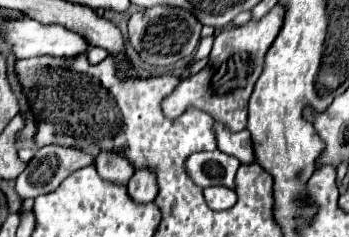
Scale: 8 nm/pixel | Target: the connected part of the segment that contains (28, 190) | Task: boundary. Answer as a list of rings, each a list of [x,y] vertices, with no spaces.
[[[48,145],[36,151],[26,169],[16,177],[16,193],[22,199],[52,193],[74,171],[90,165],[94,159],[78,149]]]

